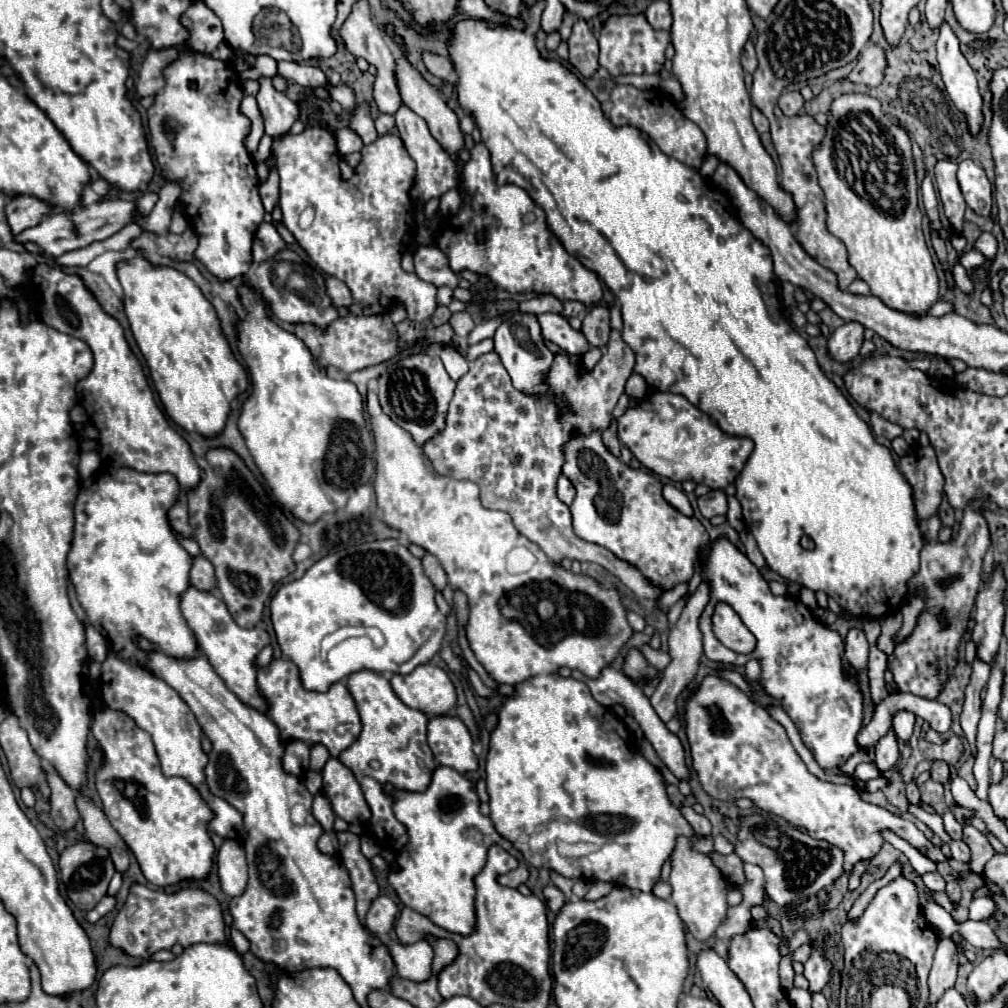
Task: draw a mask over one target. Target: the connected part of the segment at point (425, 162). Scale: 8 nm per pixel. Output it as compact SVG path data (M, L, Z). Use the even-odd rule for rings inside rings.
M401 106L397 112L395 112L395 122L397 122L397 130L399 130L399 136L409 152L409 156L415 160L417 164L417 174L415 174L415 182L409 190L411 194L411 200L417 204L417 206L425 206L431 198L441 198L447 190L451 188L457 188L457 168L455 168L455 162L449 158L449 154L439 146L439 142L431 136L429 128L427 128L427 122L417 116L413 110L409 110L407 106Z

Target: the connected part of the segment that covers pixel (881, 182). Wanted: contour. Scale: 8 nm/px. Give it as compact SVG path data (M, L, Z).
M843 94L831 104L827 134L821 148L813 152L813 164L825 194L827 228L845 244L849 264L855 268L857 276L867 282L871 294L881 298L889 308L905 310L905 314L927 314L939 300L939 276L921 232L911 138L907 130L889 120L891 118L881 112L879 100L865 94Z

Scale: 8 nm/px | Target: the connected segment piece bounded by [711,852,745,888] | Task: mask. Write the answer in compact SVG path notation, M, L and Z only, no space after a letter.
M717 852L711 854L713 864L723 872L723 876L733 884L733 886L743 886L745 882L745 874L743 874L743 860L737 854L729 854L729 856L721 856Z

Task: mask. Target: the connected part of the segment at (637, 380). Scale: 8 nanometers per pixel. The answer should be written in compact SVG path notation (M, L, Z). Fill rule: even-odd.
M633 374L633 376L629 378L629 382L627 382L627 394L629 394L631 398L637 398L637 400L645 398L645 396L647 396L647 384L645 384L645 380L643 380L641 376Z

